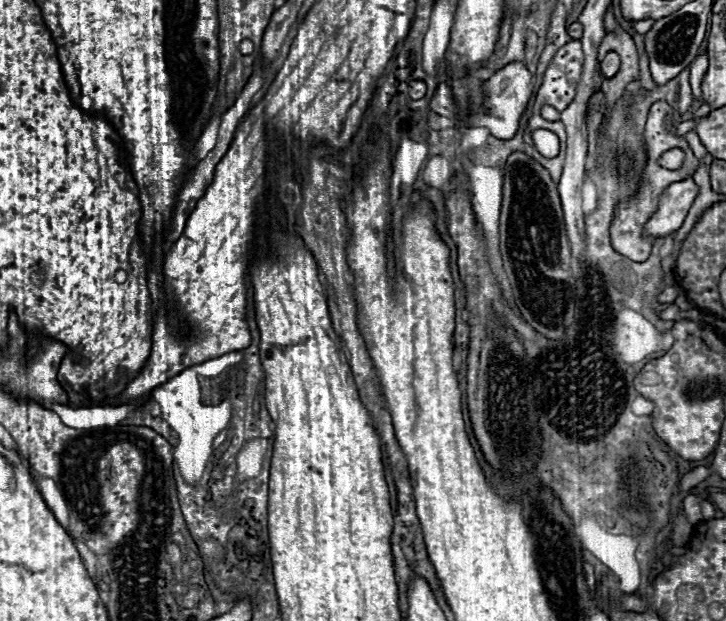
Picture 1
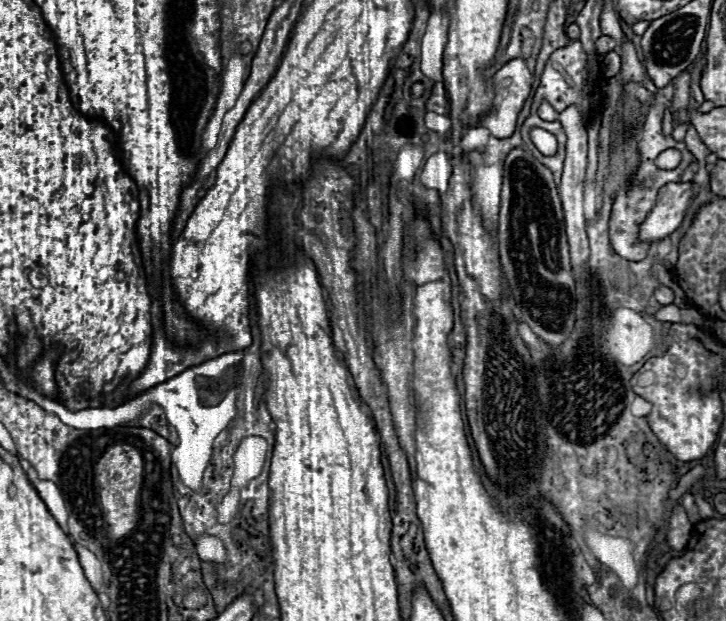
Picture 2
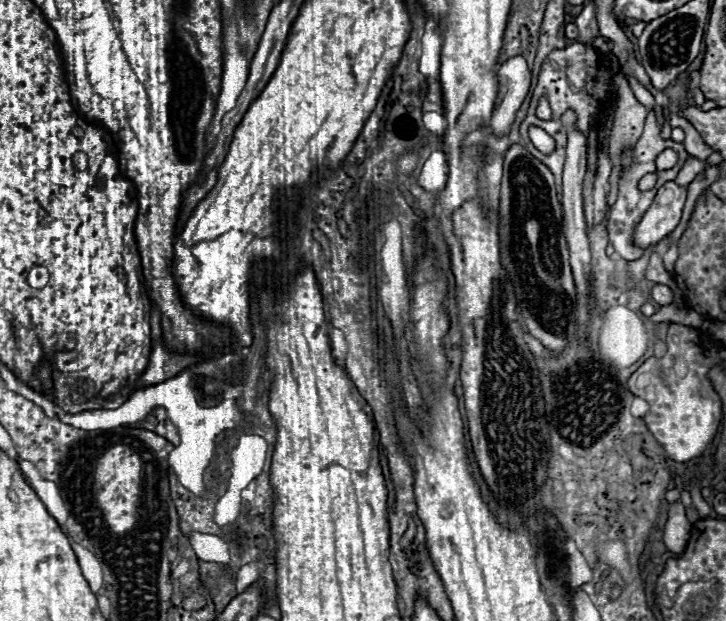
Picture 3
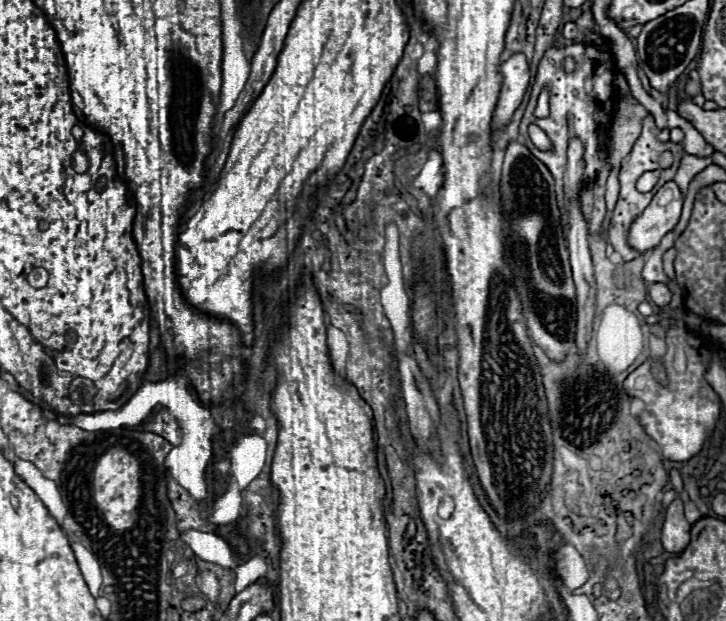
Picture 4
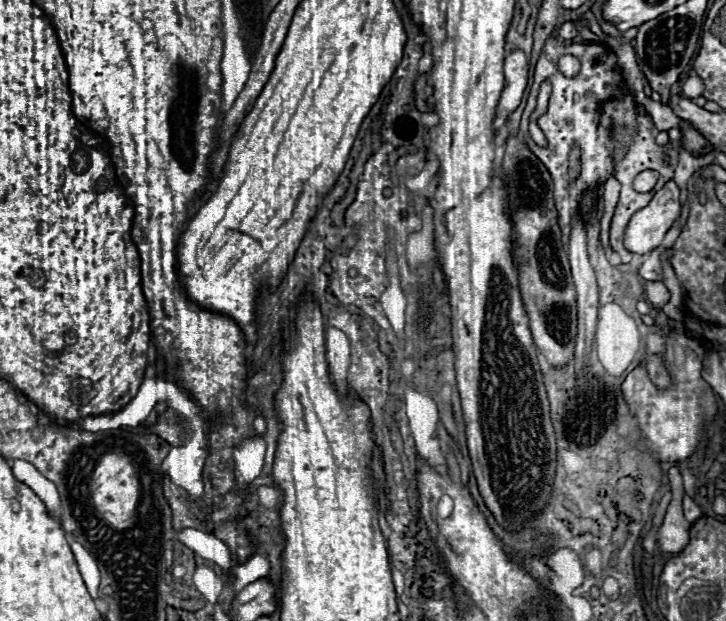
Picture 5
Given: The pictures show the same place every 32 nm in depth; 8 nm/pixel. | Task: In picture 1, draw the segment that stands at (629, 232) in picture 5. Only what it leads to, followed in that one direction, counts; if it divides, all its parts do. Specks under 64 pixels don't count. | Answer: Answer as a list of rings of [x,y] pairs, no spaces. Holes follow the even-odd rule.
[[[692,178],[672,182],[660,196],[658,212],[648,220],[644,232],[654,238],[676,232],[682,226],[696,196],[698,196],[698,184]]]

